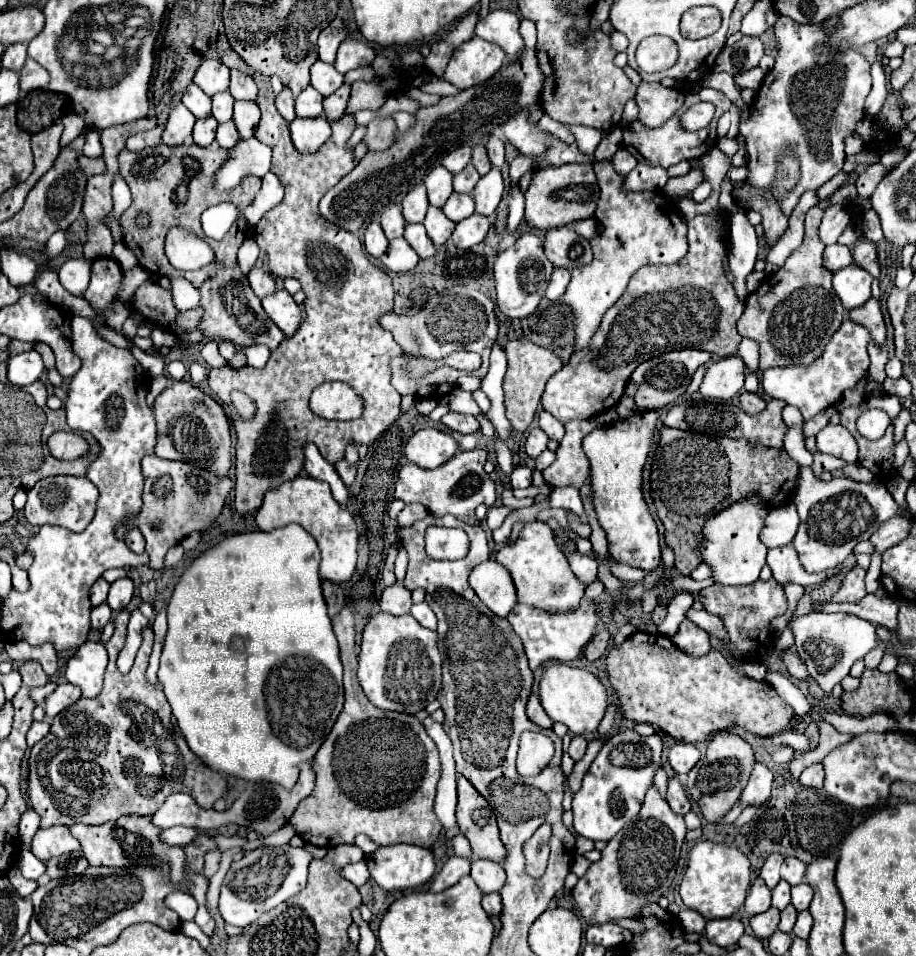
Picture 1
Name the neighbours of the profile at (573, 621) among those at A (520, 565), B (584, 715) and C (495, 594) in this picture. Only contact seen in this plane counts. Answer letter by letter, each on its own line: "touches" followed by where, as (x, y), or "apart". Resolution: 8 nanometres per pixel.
A: touches (549, 611)
B: touches (557, 662)
C: touches (512, 609)

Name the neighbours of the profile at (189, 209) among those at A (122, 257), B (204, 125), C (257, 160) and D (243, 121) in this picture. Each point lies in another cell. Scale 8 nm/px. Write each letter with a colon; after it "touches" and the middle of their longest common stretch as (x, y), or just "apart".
A: touches (130, 251)
B: touches (199, 145)
C: touches (236, 186)
D: apart

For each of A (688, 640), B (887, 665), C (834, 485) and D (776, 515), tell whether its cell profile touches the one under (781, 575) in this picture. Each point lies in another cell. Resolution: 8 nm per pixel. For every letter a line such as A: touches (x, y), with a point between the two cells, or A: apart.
A: apart
B: apart
C: touches (804, 567)
D: touches (779, 545)

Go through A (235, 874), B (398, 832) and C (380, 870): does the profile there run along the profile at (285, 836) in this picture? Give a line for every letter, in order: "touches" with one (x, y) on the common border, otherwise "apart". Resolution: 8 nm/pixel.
A: touches (267, 846)
B: touches (293, 827)
C: apart

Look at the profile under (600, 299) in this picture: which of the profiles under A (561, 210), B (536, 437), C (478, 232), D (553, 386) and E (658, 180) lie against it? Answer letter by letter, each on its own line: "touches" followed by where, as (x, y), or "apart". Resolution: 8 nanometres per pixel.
A: touches (598, 187)
B: apart
C: apart
D: touches (632, 276)
E: touches (639, 190)

